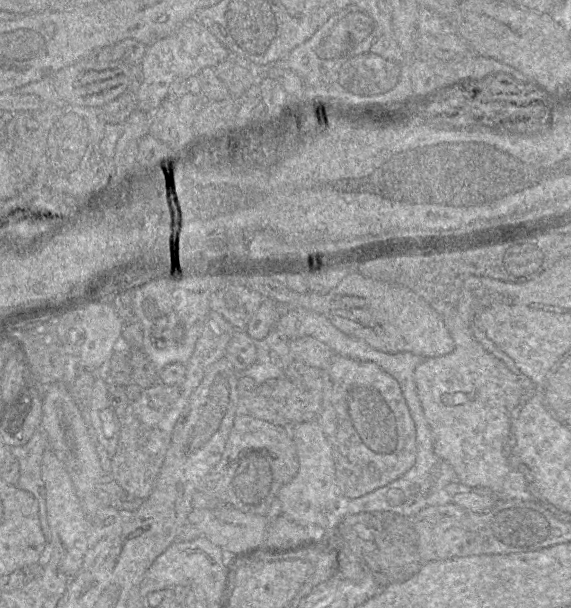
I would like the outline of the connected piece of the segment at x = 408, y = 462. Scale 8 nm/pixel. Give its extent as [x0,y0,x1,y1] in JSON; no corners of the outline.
[319,354,416,499]

